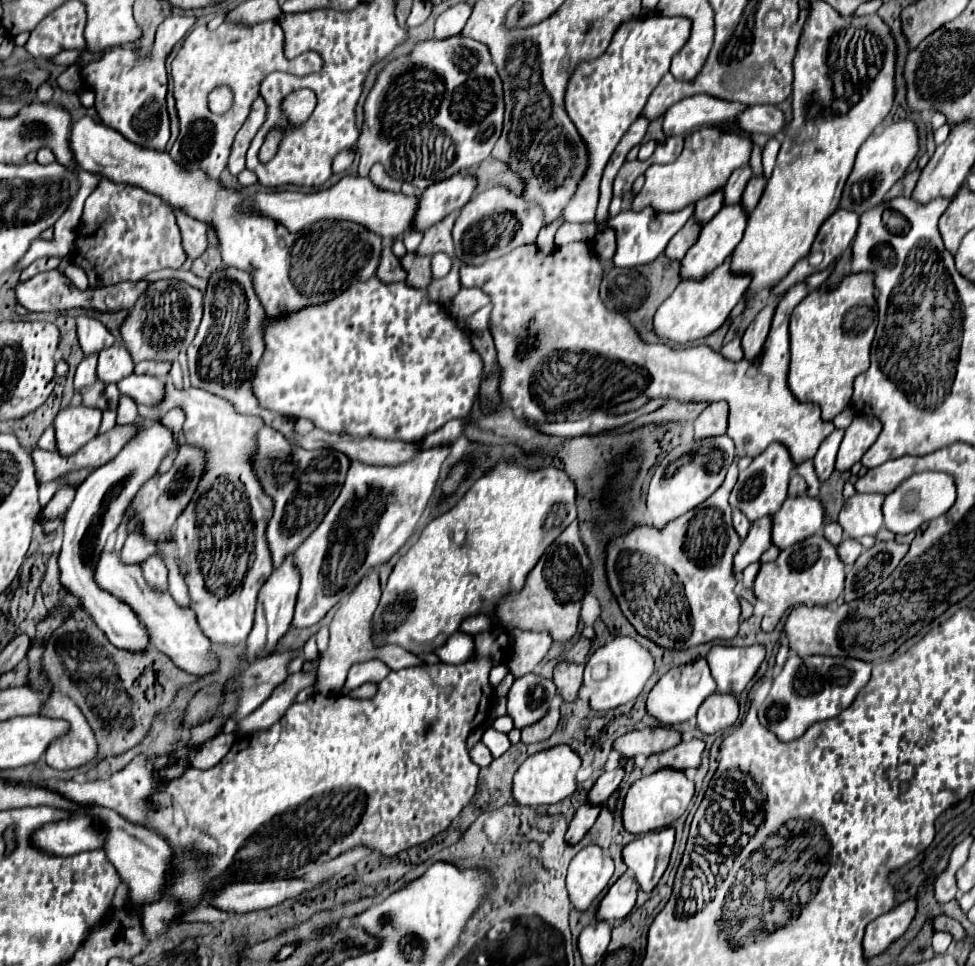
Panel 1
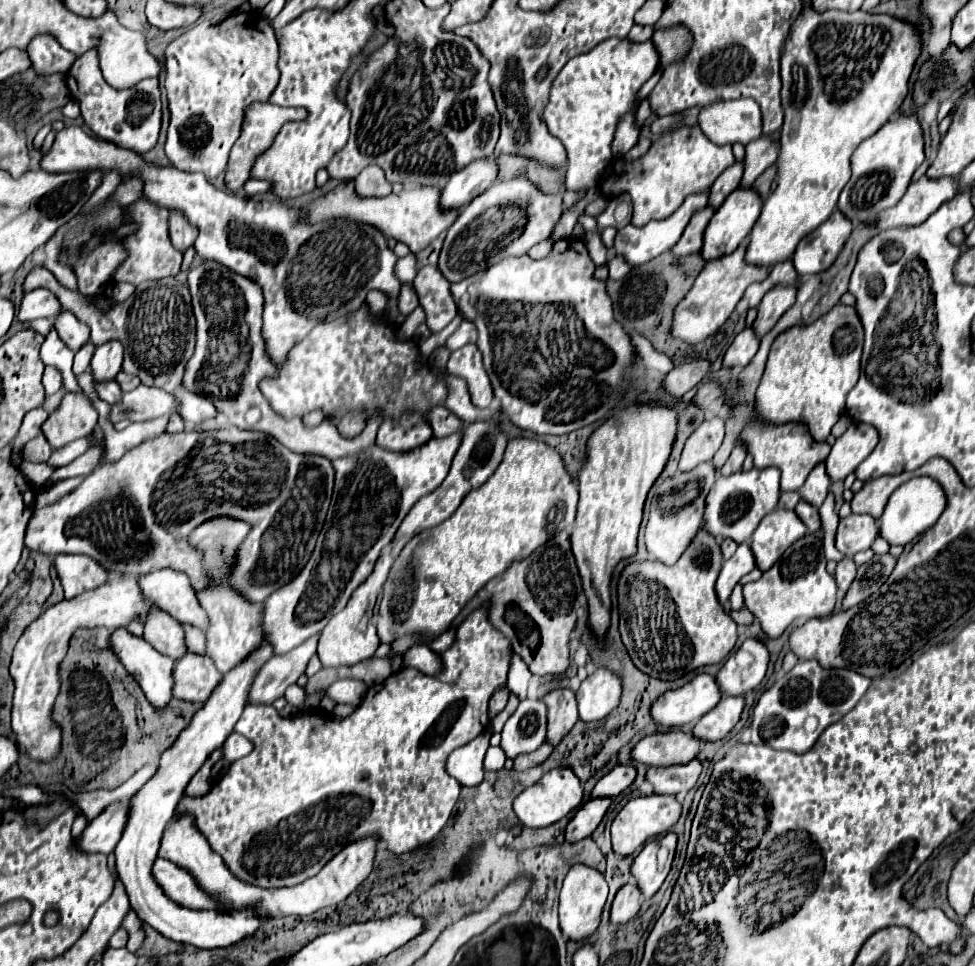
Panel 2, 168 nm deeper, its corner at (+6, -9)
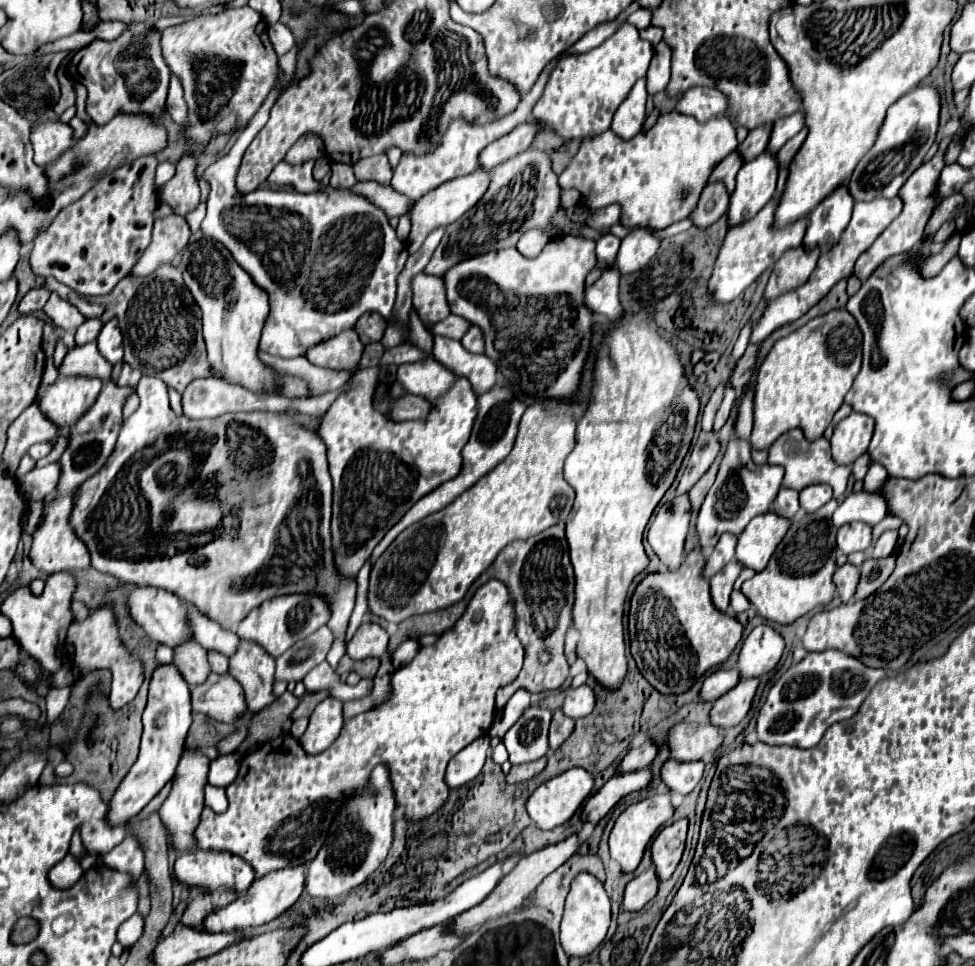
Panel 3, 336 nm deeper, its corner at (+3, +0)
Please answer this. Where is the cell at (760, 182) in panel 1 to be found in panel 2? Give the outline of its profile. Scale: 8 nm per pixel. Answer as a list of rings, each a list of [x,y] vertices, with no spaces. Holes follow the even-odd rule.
[[[773,164],[771,168],[767,168],[767,170],[765,170],[757,180],[755,180],[753,188],[755,188],[763,198],[767,198],[767,196],[769,196],[769,188],[771,188],[771,184],[773,184],[775,176],[777,176],[777,166]]]

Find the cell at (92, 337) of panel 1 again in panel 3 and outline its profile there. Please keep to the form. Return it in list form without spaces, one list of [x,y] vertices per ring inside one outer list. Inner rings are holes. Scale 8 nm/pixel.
[[[56,293],[50,295],[44,311],[54,321],[54,325],[60,325],[64,329],[76,329],[86,321],[86,317],[78,311],[78,307],[74,307],[66,299],[60,299]]]

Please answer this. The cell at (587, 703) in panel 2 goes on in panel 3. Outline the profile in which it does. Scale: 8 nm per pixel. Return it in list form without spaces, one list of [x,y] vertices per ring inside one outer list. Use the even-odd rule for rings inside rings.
[[[584,683],[576,689],[570,689],[568,695],[566,695],[566,701],[562,705],[562,711],[572,717],[572,719],[578,719],[578,717],[586,717],[592,713],[596,705],[596,693],[594,693],[594,687]]]

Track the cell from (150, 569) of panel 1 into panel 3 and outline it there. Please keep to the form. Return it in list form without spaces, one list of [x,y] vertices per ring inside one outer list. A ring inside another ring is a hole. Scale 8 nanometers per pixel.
[[[186,639],[178,647],[174,647],[174,665],[178,667],[188,685],[202,683],[210,673],[206,649],[194,639]]]

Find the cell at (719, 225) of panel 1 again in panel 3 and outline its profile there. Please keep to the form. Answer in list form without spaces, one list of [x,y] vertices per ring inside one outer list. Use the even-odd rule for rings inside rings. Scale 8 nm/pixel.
[[[766,151],[762,155],[758,155],[758,159],[752,159],[750,163],[742,165],[742,169],[736,175],[736,189],[730,193],[730,205],[728,205],[728,213],[726,213],[728,227],[736,227],[738,223],[748,221],[772,199],[774,189],[776,189],[776,177],[778,177],[776,157],[766,155]]]

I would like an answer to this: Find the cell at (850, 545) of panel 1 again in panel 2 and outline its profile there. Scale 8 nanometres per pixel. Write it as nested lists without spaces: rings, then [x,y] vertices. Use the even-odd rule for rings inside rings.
[[[845,558],[843,562],[837,564],[837,572],[835,572],[835,580],[837,580],[837,588],[841,594],[847,592],[847,588],[851,586],[851,582],[855,580],[855,562],[851,558]]]

